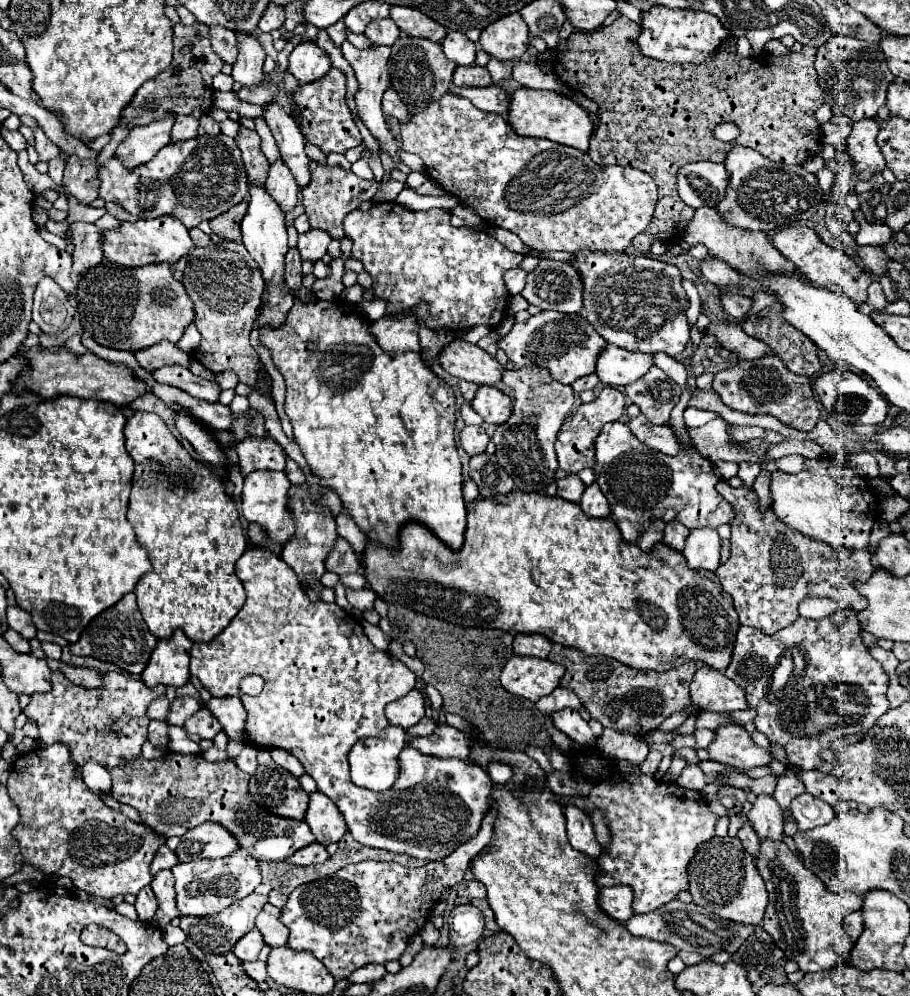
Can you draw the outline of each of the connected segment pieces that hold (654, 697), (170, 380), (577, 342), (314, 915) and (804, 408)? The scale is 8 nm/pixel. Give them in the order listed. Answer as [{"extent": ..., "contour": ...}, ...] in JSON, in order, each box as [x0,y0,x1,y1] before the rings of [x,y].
[{"extent":[549,644,697,736],"contour":[[[553,644],[549,660],[565,666],[561,686],[573,690],[581,698],[591,718],[599,720],[605,728],[615,728],[621,732],[645,736],[657,730],[659,724],[665,718],[669,718],[671,714],[691,706],[689,704],[689,684],[691,684],[693,674],[697,672],[697,662],[685,662],[665,672],[637,670],[613,658],[589,656],[565,644]]]},{"extent":[152,365,219,402],"contour":[[[165,365],[152,372],[155,381],[160,384],[175,386],[189,392],[195,398],[203,398],[207,402],[219,400],[219,386],[215,382],[203,380],[195,376],[189,369],[180,365]]]},{"extent":[499,310,605,384],"contour":[[[555,310],[539,312],[527,322],[515,322],[513,330],[501,338],[499,348],[503,348],[515,368],[525,368],[531,364],[545,366],[557,382],[573,384],[577,378],[595,372],[597,360],[605,350],[605,338],[591,326],[589,320],[579,314],[561,314]]]},{"extent":[281,810,497,980],"contour":[[[497,810],[485,814],[475,838],[459,846],[449,858],[429,862],[421,868],[407,868],[391,862],[357,862],[341,868],[333,876],[297,886],[281,912],[281,922],[289,928],[287,946],[307,950],[319,958],[337,980],[347,978],[367,964],[399,960],[409,938],[413,938],[429,918],[429,910],[443,888],[453,888],[463,880],[471,860],[489,844]]]},{"extent":[713,354,821,432],"contour":[[[767,354],[759,360],[739,360],[737,364],[719,370],[713,380],[713,390],[721,396],[723,404],[733,410],[747,414],[771,414],[783,424],[805,432],[813,430],[821,416],[811,380],[807,376],[793,374],[777,354]]]}]

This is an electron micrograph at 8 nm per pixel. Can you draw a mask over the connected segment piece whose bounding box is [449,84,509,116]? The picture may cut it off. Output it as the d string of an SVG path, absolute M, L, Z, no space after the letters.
M491 84L485 88L455 88L455 86L451 86L449 92L469 98L483 112L497 112L501 116L509 114L509 96L497 84Z

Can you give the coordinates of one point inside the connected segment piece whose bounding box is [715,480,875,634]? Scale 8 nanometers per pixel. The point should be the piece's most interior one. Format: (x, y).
(772, 567)

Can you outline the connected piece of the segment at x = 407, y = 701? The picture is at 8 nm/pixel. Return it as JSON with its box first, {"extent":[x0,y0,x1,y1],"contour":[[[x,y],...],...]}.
{"extent":[385,690,425,730],"contour":[[[411,690],[401,700],[391,702],[385,708],[385,714],[387,714],[389,724],[395,724],[407,730],[425,716],[425,696],[419,690]]]}

